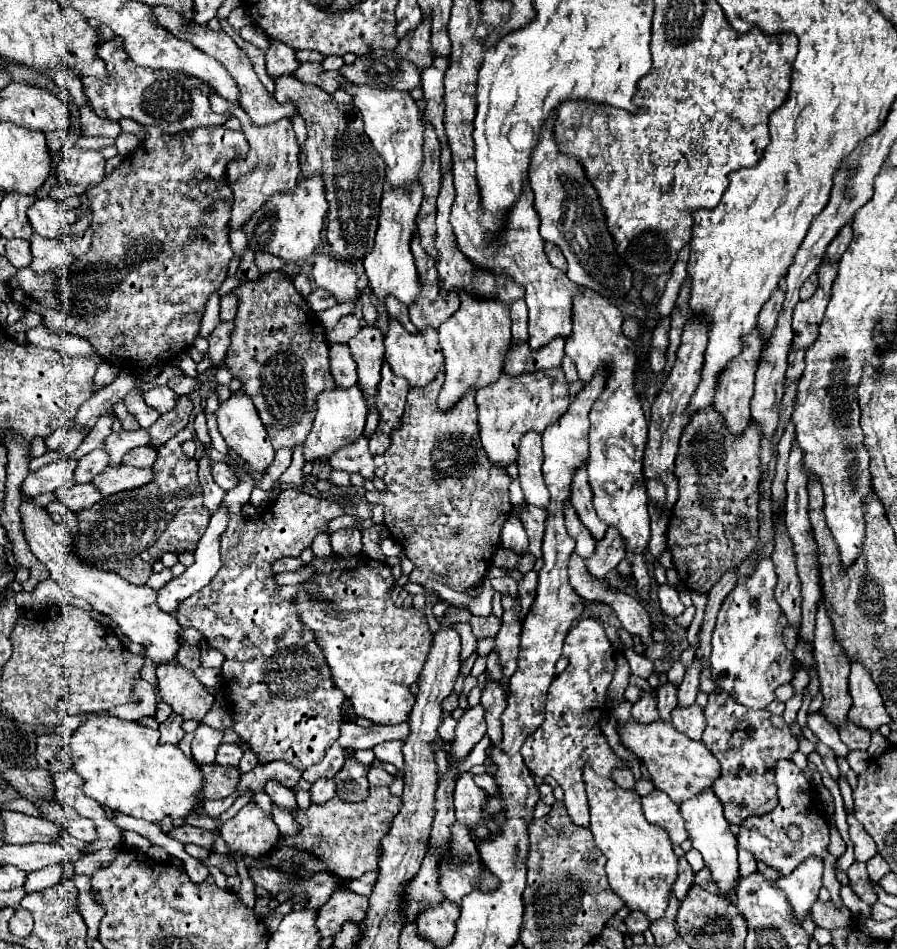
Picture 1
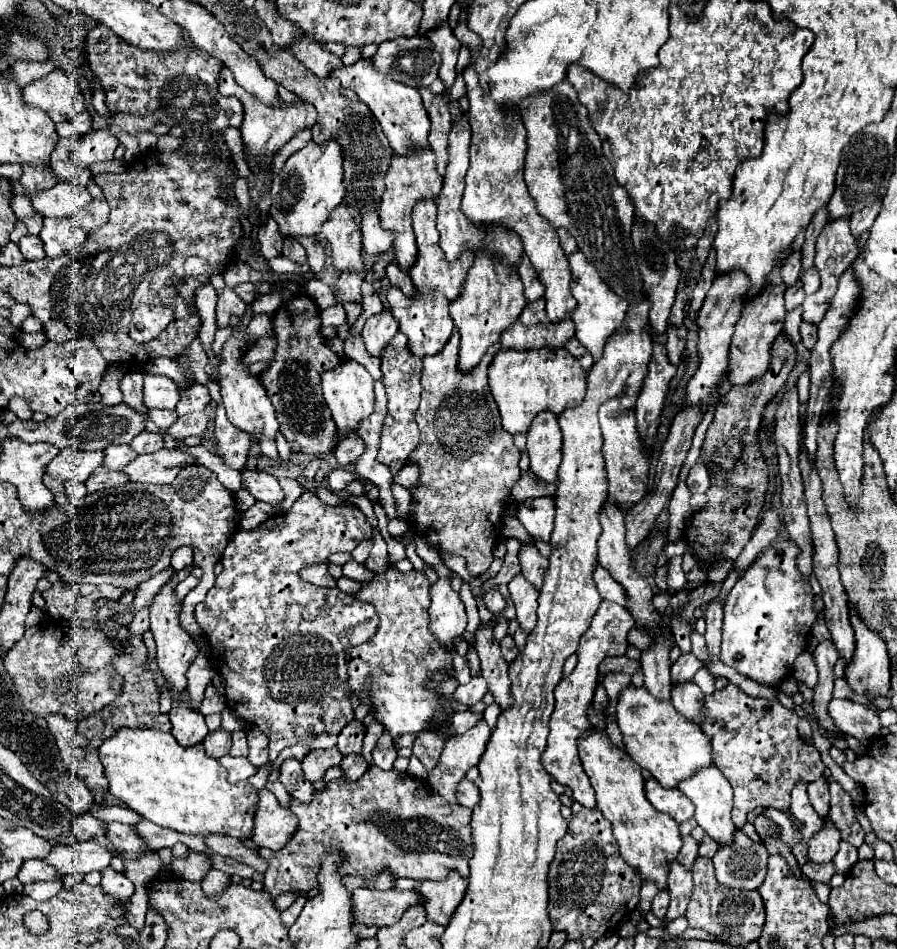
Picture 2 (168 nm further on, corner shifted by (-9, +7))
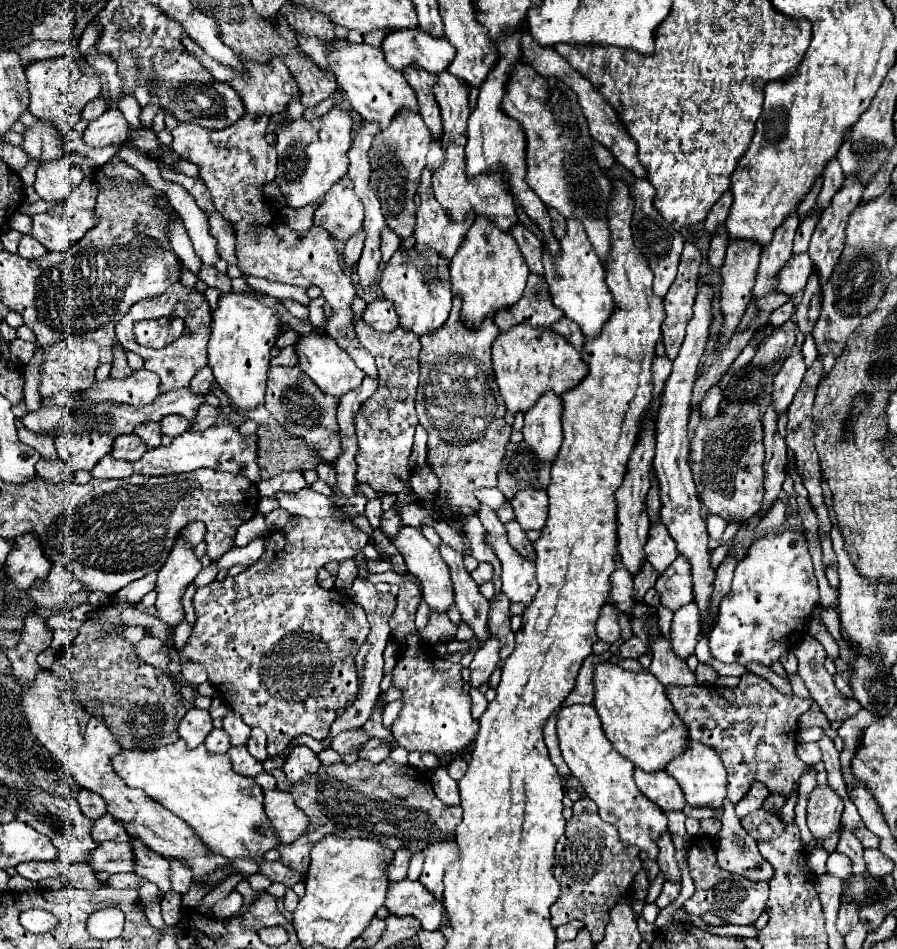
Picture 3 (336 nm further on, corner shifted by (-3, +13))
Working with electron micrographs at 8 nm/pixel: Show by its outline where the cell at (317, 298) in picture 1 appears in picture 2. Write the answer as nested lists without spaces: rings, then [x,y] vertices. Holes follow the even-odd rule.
[[[343,272],[339,276],[339,280],[335,282],[335,298],[339,301],[361,301],[361,285],[363,283],[363,278],[353,274],[353,272]]]

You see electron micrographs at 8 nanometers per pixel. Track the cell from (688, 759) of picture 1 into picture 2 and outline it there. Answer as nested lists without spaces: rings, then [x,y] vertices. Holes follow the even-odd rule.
[[[627,686],[617,704],[617,724],[623,734],[627,754],[641,766],[647,768],[653,778],[665,788],[677,788],[685,778],[691,778],[697,770],[713,764],[709,738],[699,728],[699,724],[685,720],[675,712],[671,702],[657,702],[647,690]]]

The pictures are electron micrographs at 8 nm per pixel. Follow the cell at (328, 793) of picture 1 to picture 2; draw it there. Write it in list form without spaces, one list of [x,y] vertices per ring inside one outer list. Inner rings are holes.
[[[345,756],[339,766],[341,766],[343,776],[347,778],[347,782],[355,782],[367,770],[367,762],[361,756]]]

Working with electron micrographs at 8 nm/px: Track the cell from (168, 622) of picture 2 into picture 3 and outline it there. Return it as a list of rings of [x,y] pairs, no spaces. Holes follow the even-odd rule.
[[[183,530],[179,532],[175,546],[159,570],[157,578],[157,610],[159,610],[159,620],[167,622],[171,628],[177,626],[177,622],[183,618],[183,608],[181,608],[181,596],[185,588],[193,582],[193,578],[201,570],[201,560],[195,556],[195,548],[183,540]]]

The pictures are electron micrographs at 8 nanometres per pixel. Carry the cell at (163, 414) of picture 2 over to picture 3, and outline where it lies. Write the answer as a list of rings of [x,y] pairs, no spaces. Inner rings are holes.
[[[171,414],[171,416],[165,416],[161,420],[161,430],[163,430],[165,436],[175,438],[175,436],[181,436],[183,432],[189,430],[189,422],[185,418],[177,416],[177,414]]]

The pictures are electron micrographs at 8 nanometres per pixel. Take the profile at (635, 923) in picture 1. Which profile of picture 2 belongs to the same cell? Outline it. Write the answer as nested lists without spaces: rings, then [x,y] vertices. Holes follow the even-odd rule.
[[[667,890],[659,892],[655,898],[653,898],[653,904],[651,904],[651,912],[657,916],[657,918],[665,918],[665,912],[667,912],[667,906],[669,906],[669,894]]]

